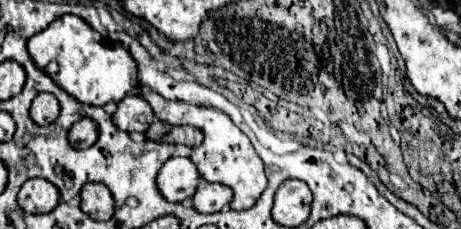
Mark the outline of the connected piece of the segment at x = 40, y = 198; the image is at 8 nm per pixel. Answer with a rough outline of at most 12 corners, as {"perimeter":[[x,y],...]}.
{"perimeter":[[45,179],[23,183],[17,205],[25,213],[49,213],[59,191]]}

